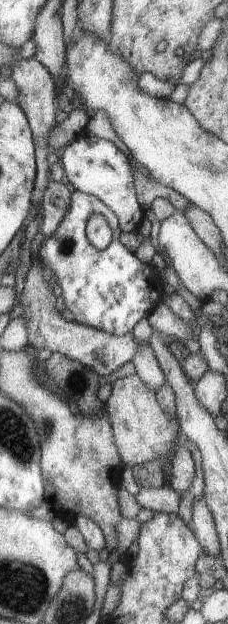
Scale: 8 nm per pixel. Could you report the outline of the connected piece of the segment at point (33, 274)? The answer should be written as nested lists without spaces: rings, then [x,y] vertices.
[[[40,232],[32,237],[29,251],[31,262],[25,275],[23,289],[17,302],[22,304],[21,318],[25,319],[28,346],[34,350],[48,348],[51,353],[61,353],[74,361],[92,369],[104,381],[108,374],[116,371],[123,363],[131,361],[139,349],[139,343],[133,338],[133,333],[127,331],[121,336],[115,336],[93,327],[71,321],[65,313],[60,313],[54,306],[55,296],[48,282],[44,281],[43,265],[38,253],[41,252],[43,235]]]

